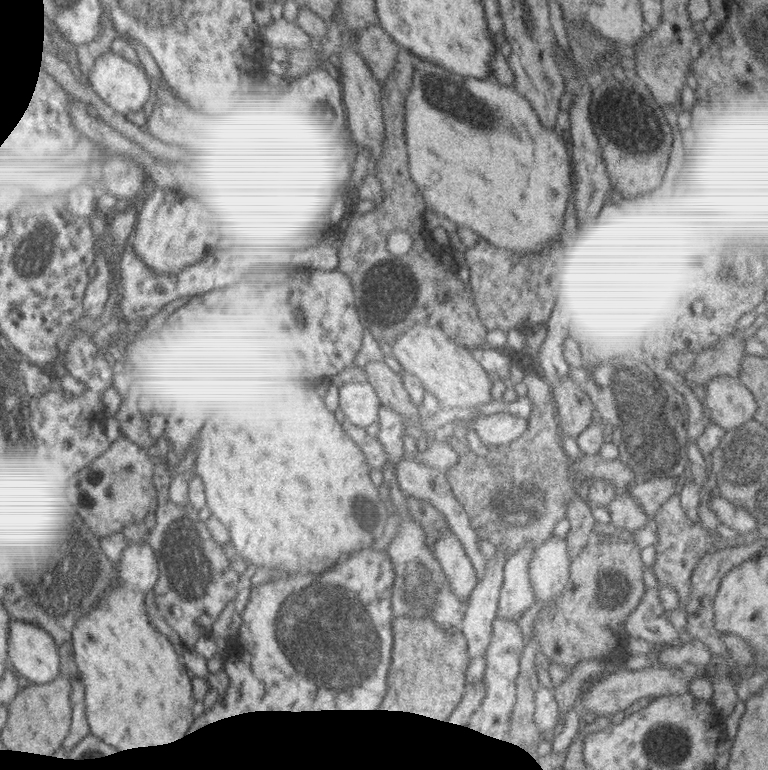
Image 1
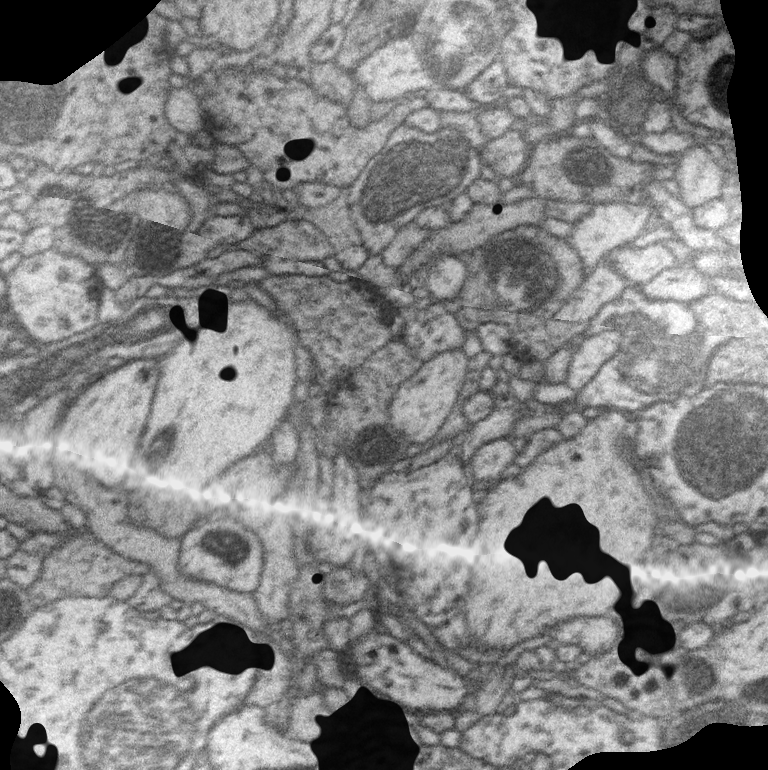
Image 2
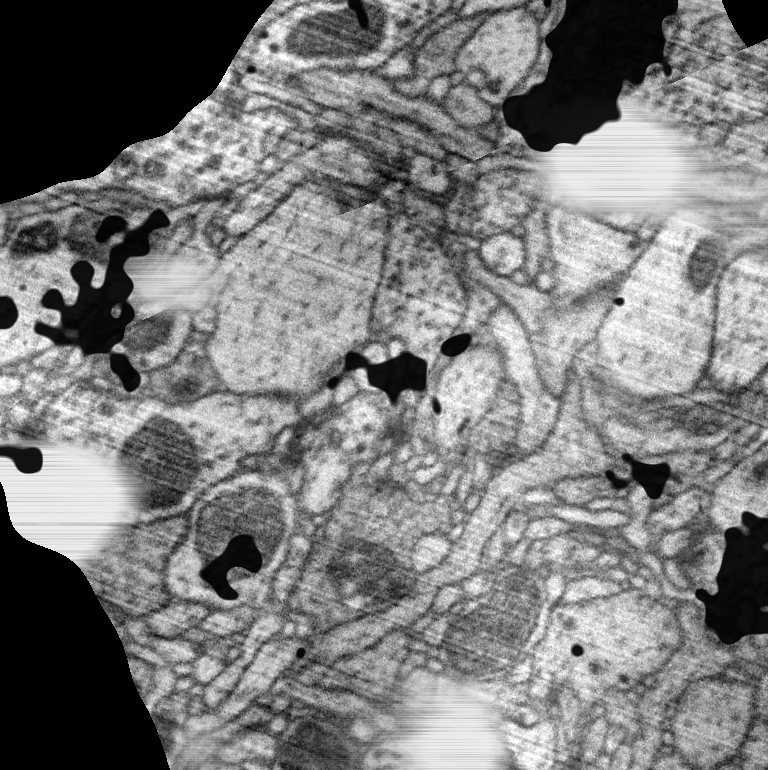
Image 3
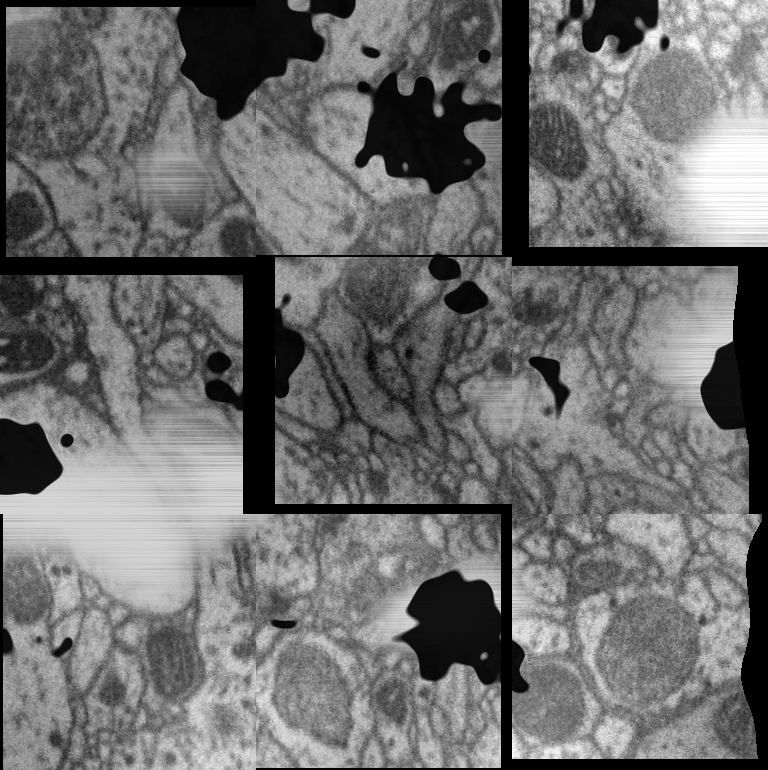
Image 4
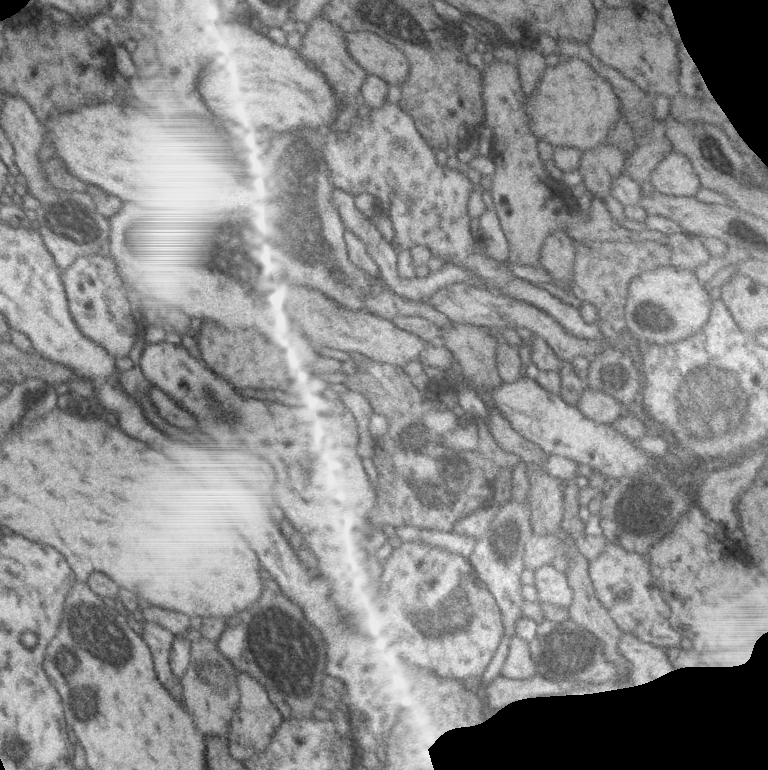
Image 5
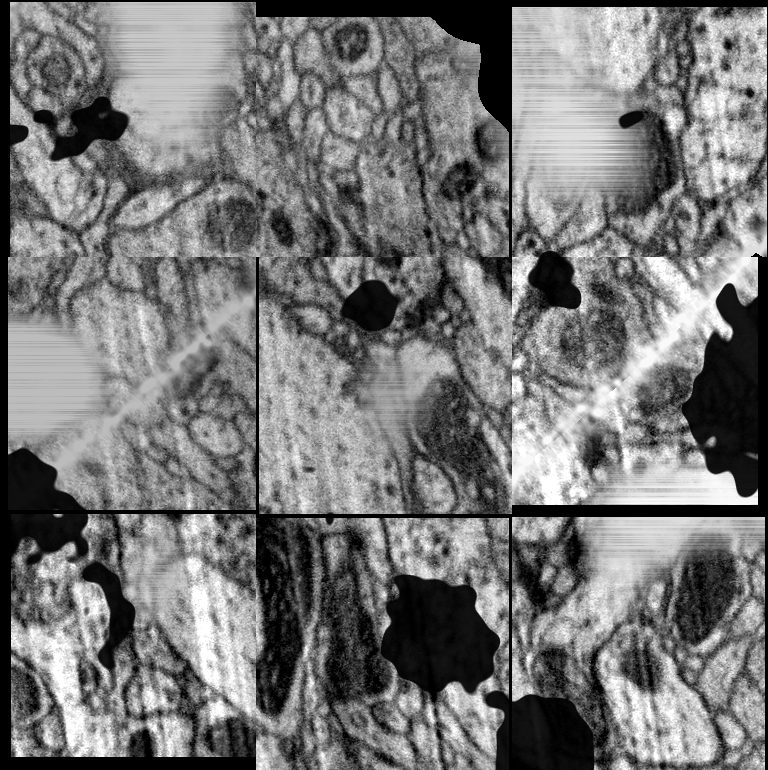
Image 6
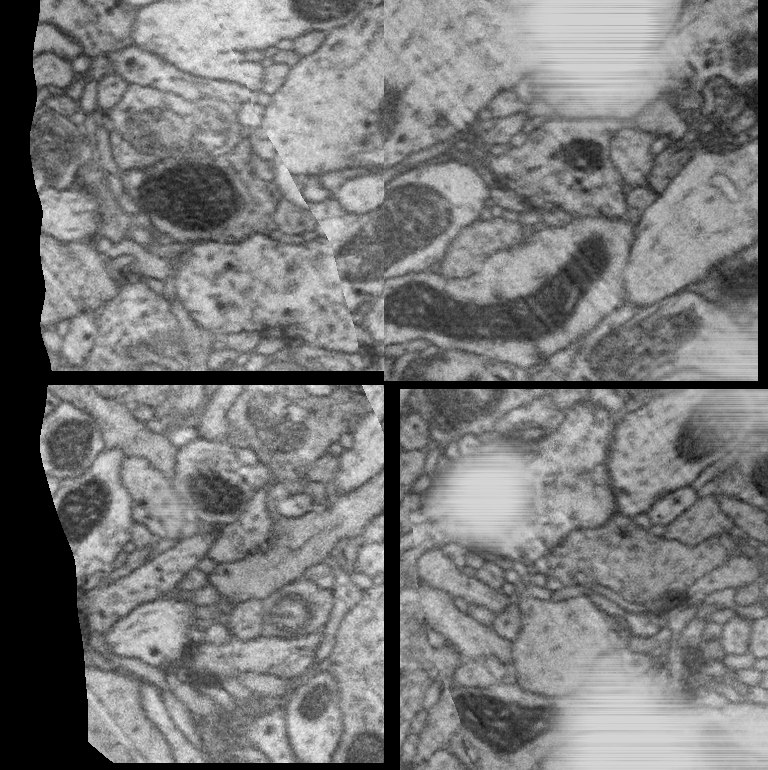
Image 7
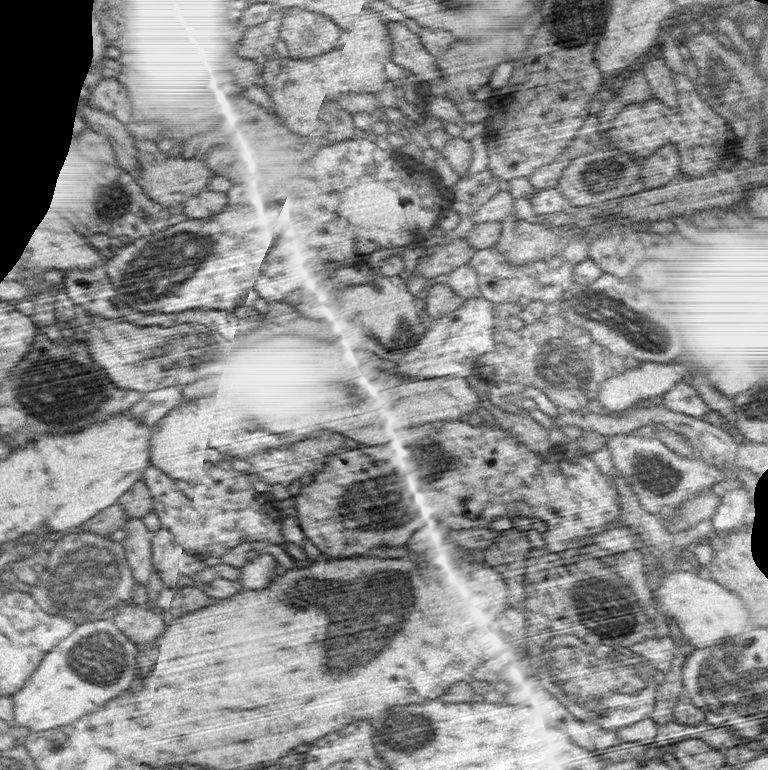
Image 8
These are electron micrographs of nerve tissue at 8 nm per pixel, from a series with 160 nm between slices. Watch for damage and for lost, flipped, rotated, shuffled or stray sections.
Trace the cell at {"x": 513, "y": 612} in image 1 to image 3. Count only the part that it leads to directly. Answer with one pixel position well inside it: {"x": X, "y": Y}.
{"x": 221, "y": 624}

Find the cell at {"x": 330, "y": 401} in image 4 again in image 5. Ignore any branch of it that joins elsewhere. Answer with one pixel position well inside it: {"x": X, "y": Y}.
{"x": 240, "y": 356}

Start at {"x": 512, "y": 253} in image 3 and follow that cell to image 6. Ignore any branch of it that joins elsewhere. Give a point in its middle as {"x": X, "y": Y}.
{"x": 755, "y": 15}

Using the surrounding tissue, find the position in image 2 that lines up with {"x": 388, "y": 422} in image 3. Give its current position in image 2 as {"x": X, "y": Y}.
{"x": 491, "y": 415}

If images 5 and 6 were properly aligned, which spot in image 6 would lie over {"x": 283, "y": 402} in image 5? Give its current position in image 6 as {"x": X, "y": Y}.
{"x": 508, "y": 444}

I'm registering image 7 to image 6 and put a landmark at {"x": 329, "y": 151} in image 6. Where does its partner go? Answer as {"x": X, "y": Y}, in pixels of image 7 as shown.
{"x": 743, "y": 617}

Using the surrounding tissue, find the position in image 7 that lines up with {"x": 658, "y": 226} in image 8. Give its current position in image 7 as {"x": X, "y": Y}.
{"x": 230, "y": 575}

